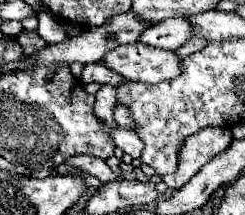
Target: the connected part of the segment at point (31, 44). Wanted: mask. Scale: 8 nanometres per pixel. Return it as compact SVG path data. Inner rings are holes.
M22 30L22 32L18 34L16 40L18 40L20 46L22 46L22 60L34 56L34 52L42 50L44 46L48 46L48 44L38 36L36 30L34 30L34 32L30 32L30 30Z

